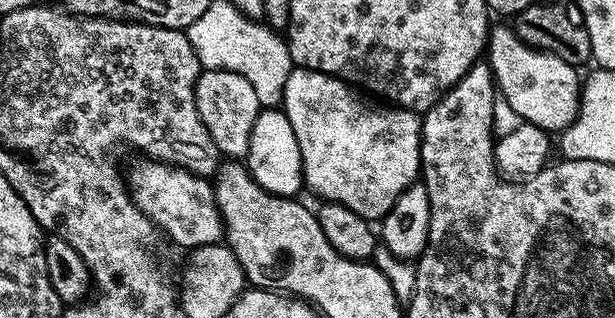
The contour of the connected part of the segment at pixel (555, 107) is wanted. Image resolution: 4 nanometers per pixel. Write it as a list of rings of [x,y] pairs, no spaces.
[[[493,25],[488,31],[488,44],[486,47],[486,61],[492,69],[492,81],[496,83],[499,94],[507,100],[510,108],[518,112],[521,123],[529,126],[537,126],[549,132],[567,131],[568,127],[576,121],[580,113],[580,95],[582,93],[582,81],[578,75],[577,67],[566,64],[553,54],[546,54],[543,50],[535,50],[528,46],[518,35],[511,25]]]

